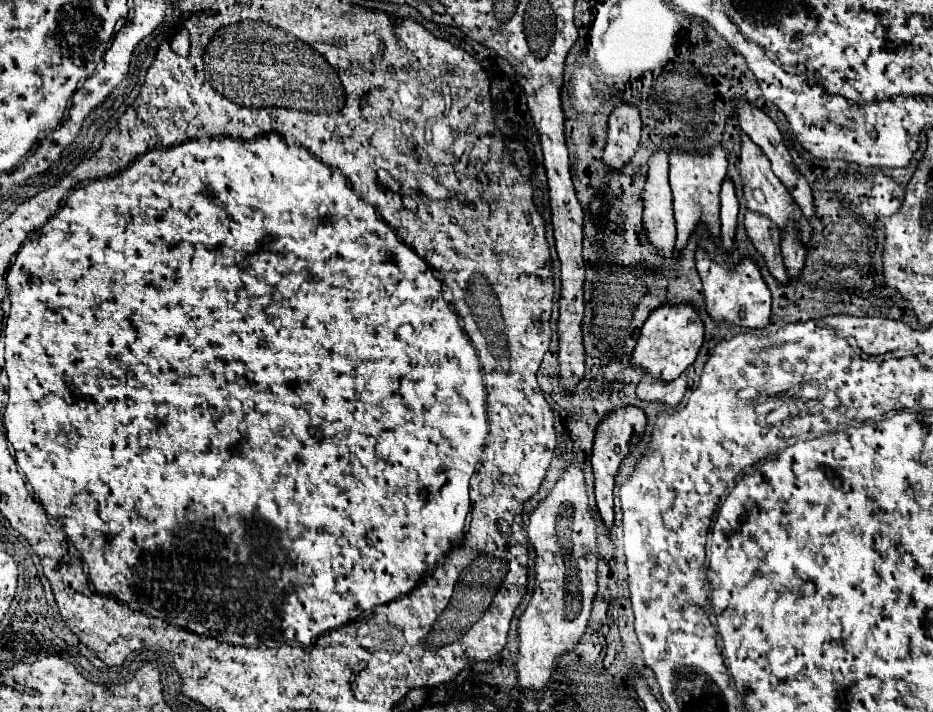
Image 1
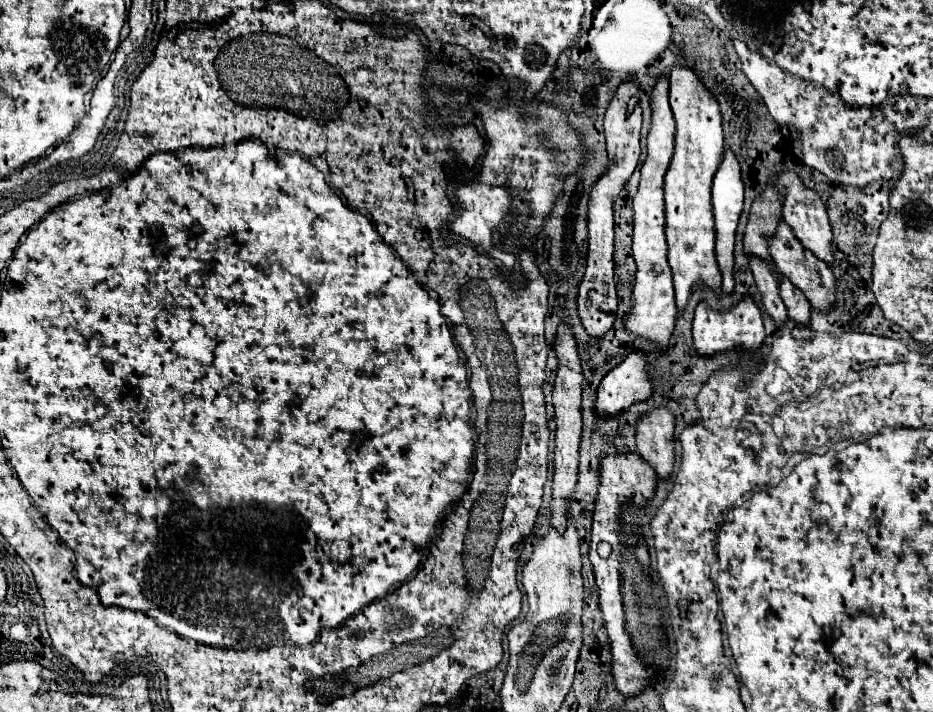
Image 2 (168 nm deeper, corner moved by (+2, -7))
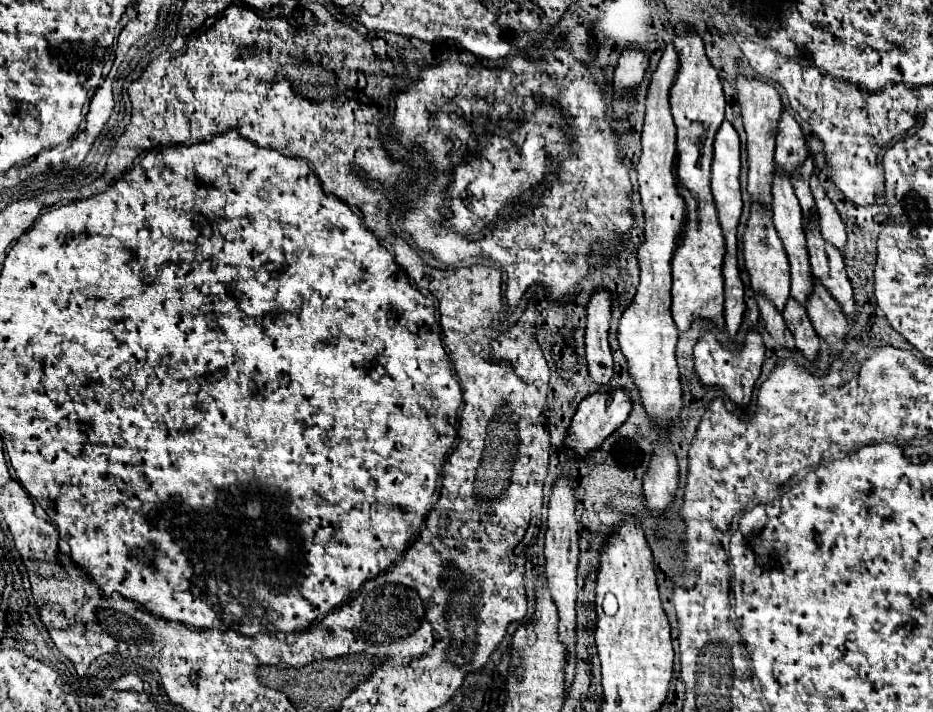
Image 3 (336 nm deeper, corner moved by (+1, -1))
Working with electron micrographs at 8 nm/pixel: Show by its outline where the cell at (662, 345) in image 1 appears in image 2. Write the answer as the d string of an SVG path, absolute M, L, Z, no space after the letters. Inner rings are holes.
M632 352L600 382L594 412L598 412L598 416L616 416L630 408L630 404L650 398L650 394L652 386L646 376L646 356L642 352Z

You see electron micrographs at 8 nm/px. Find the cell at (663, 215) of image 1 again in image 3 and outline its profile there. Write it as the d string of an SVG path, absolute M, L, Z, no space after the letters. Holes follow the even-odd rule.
M669 44L659 60L657 70L651 76L651 84L647 90L647 112L643 126L643 154L637 162L639 174L639 194L645 216L645 234L643 242L637 248L637 262L641 268L641 280L635 292L631 306L619 318L617 340L621 352L629 362L629 372L635 378L637 388L641 390L643 406L647 414L667 426L669 422L679 418L681 410L681 384L679 384L679 368L675 360L675 344L677 344L677 326L671 318L671 250L675 250L675 238L679 238L679 230L683 228L685 218L685 202L677 198L673 162L677 156L675 150L675 122L669 108L669 90L673 86L679 58Z

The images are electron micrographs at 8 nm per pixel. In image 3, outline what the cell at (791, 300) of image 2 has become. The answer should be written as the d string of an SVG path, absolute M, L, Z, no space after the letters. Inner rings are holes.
M789 296L785 308L783 308L783 318L789 326L789 330L795 336L795 346L805 352L809 360L815 360L819 352L819 336L805 312L805 306L797 302L793 296Z

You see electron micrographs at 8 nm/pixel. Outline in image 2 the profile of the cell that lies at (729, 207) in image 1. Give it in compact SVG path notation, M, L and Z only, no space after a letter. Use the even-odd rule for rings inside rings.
M730 148L724 150L720 168L714 174L712 180L712 206L714 206L714 218L716 218L716 260L720 264L720 272L722 272L722 292L730 294L734 290L734 276L732 276L732 266L734 266L734 234L736 234L736 226L738 226L738 218L742 212L742 202L744 202L744 184L740 178L740 164L734 156L734 152L730 152Z

